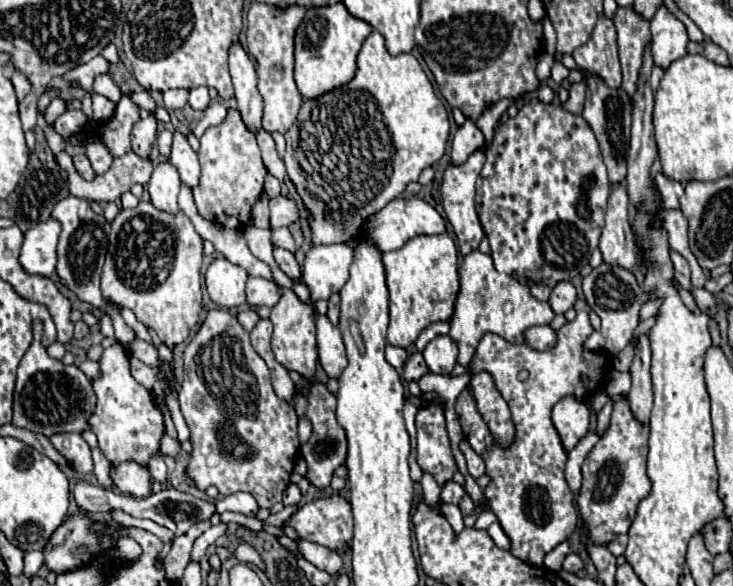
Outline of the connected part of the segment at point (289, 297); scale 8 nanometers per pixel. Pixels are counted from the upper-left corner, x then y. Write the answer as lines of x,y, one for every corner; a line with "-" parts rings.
281,288
281,302
271,308
271,322
273,322
273,338
271,348
277,358
287,370
299,372
303,378
313,380
317,370
317,342
315,342
315,322
313,322
313,308
305,306
291,290

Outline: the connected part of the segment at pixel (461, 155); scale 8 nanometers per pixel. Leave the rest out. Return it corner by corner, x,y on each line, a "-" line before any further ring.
467,120
457,130
457,134
453,138
453,148
451,148
451,162
453,162
453,166
463,164
483,144
485,144
485,138
483,138
481,130
475,126
473,120

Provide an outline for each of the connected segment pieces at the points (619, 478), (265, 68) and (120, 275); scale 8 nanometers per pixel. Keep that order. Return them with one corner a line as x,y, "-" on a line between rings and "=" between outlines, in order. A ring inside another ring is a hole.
621,396
613,406
607,432
599,438
583,462
583,486
579,490
577,506
589,528
589,538
595,544
605,546
619,534
625,534
635,518
639,502
649,496
651,482
645,472
647,440
649,426
631,412
627,396
=
253,2
247,14
247,44
249,54
257,60
257,76
259,76
259,92
263,96
263,128
267,132
285,134
291,124
297,120
301,108
301,94
297,92
293,80
293,36
297,26
301,24
305,8
293,6
289,10
273,10
273,6
265,6
=
141,200
137,208
121,210
111,222
109,246
105,256
105,266
101,272
101,292
107,300
129,308
135,316
151,328
165,346
173,348
179,342
185,342
191,328
199,322
203,309
201,290
201,260
203,260
203,240
195,232
193,222
179,210
177,214
163,212
151,202

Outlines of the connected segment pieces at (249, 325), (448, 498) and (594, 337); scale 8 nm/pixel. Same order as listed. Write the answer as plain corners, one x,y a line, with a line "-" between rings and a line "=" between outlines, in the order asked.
243,308
243,310
237,314
237,318
239,318
239,324
241,324
247,332
251,332
251,330
253,330
253,326
259,322
257,312
255,312
255,310
251,310
251,308
=
447,482
445,488
443,488
443,496
445,496
443,500
447,504
459,504
463,500
463,496
465,496
465,488
455,484
455,482
=
594,331
584,342
583,347
585,350
598,351
605,345
605,339
599,331

